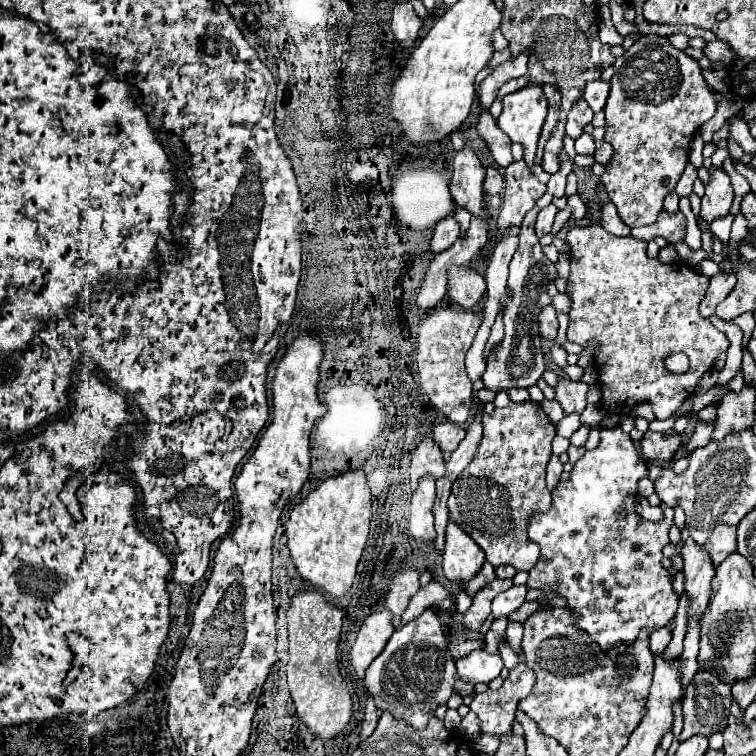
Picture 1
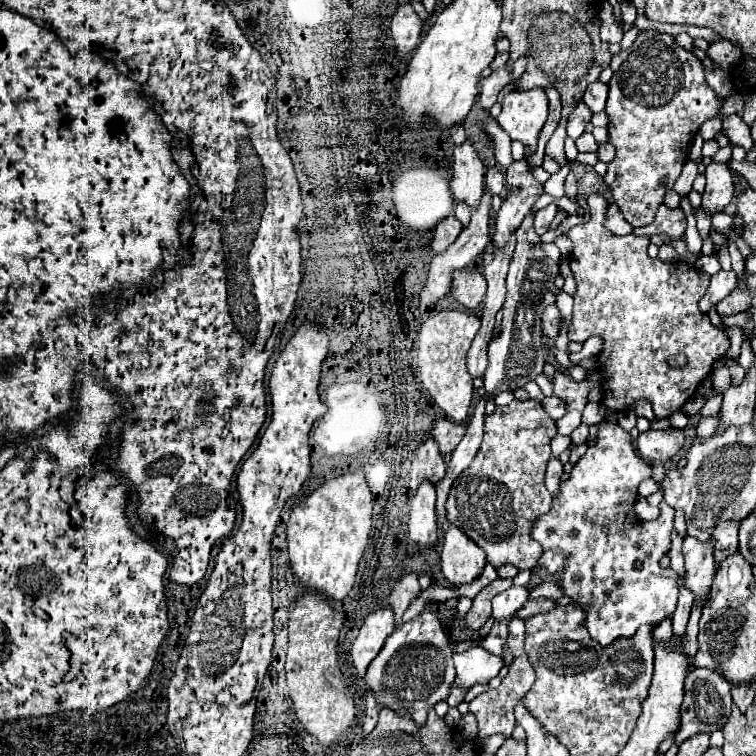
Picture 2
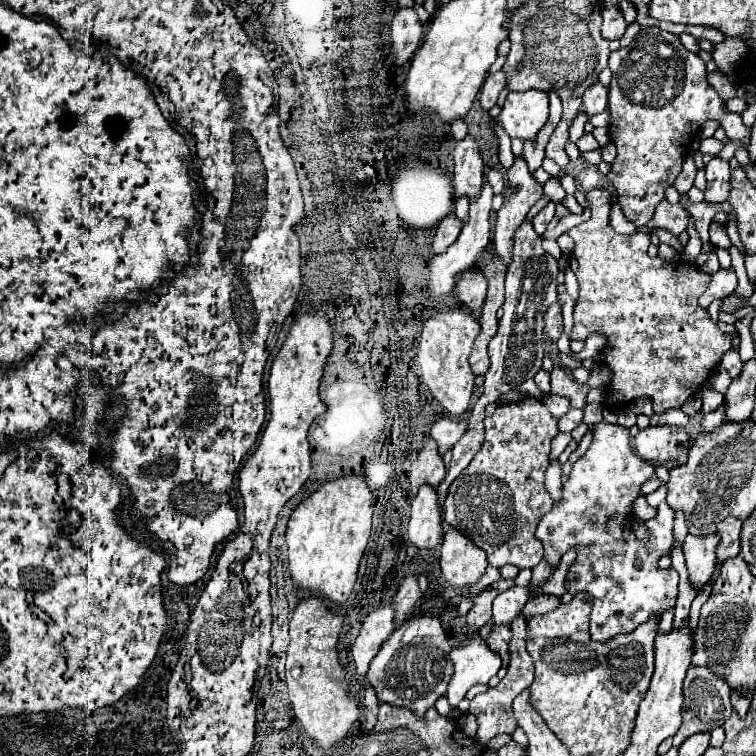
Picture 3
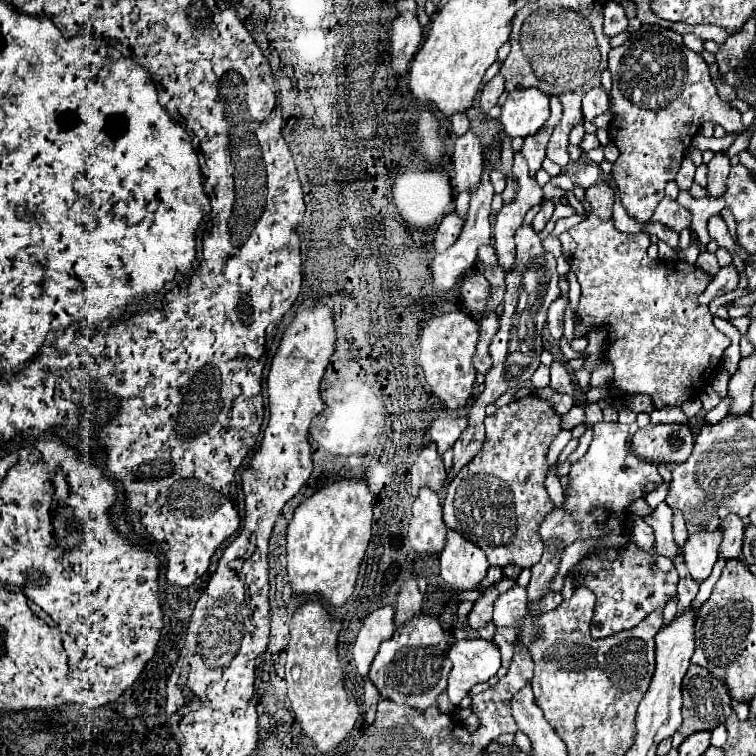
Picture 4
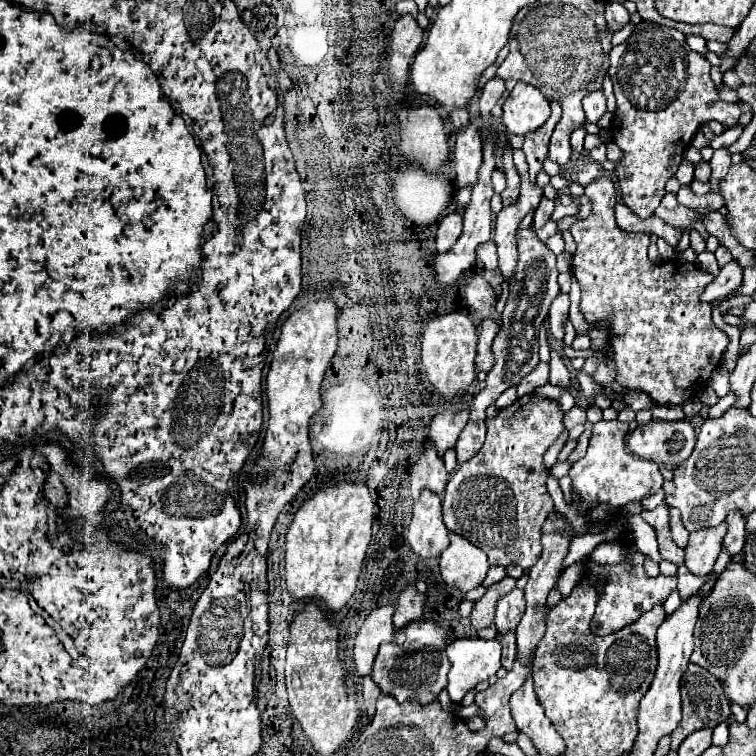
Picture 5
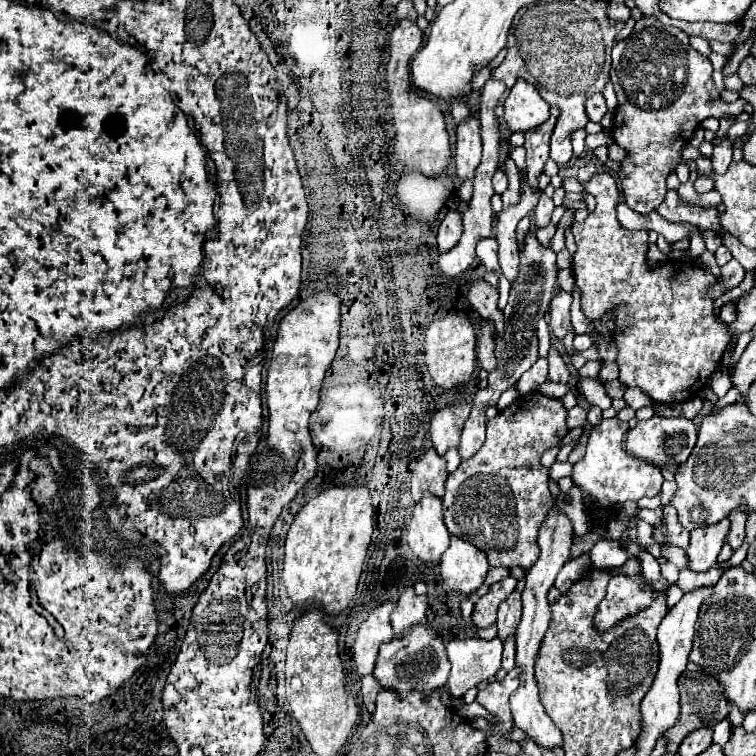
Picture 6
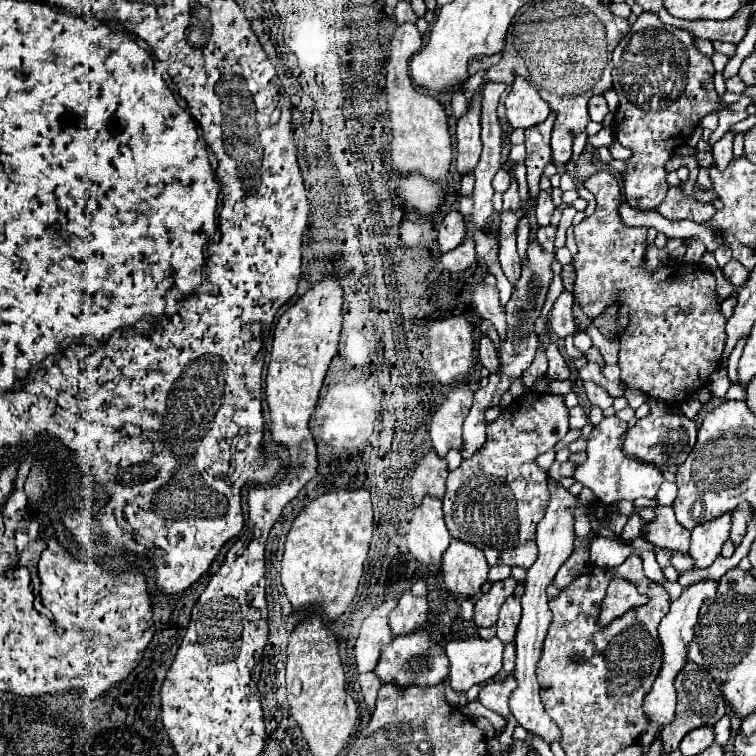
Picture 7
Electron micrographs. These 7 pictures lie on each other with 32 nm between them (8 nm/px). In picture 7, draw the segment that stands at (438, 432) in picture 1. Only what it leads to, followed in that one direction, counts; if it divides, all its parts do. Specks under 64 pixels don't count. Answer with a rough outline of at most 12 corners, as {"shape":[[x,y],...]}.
{"shape":[[466,384],[450,386],[430,422],[434,450],[462,448],[472,406]]}

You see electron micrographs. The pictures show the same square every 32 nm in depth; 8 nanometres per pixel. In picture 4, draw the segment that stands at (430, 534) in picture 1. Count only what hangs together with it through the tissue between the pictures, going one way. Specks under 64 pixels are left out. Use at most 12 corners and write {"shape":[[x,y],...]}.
{"shape":[[422,488],[412,504],[408,540],[420,554],[446,542],[440,498]]}

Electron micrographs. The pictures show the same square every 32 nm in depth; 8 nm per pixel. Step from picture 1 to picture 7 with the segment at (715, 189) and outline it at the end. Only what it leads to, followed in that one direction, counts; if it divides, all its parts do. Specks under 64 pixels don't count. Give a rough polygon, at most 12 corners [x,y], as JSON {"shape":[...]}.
{"shape":[[726,132],[712,146],[714,164],[724,170],[732,160],[734,134]]}

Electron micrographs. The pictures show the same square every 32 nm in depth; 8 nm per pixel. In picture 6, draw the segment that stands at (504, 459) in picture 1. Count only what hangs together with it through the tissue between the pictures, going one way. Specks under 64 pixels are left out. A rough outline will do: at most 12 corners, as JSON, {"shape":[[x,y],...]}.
{"shape":[[532,392],[448,476],[444,522],[528,570],[550,512],[540,456],[566,408]]}

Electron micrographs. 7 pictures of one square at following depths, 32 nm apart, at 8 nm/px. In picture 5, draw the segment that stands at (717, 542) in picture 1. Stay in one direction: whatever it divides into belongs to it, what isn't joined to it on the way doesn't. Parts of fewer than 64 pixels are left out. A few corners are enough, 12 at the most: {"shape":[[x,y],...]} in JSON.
{"shape":[[740,512],[726,516],[728,532],[722,548],[736,556],[746,540],[744,516]]}

